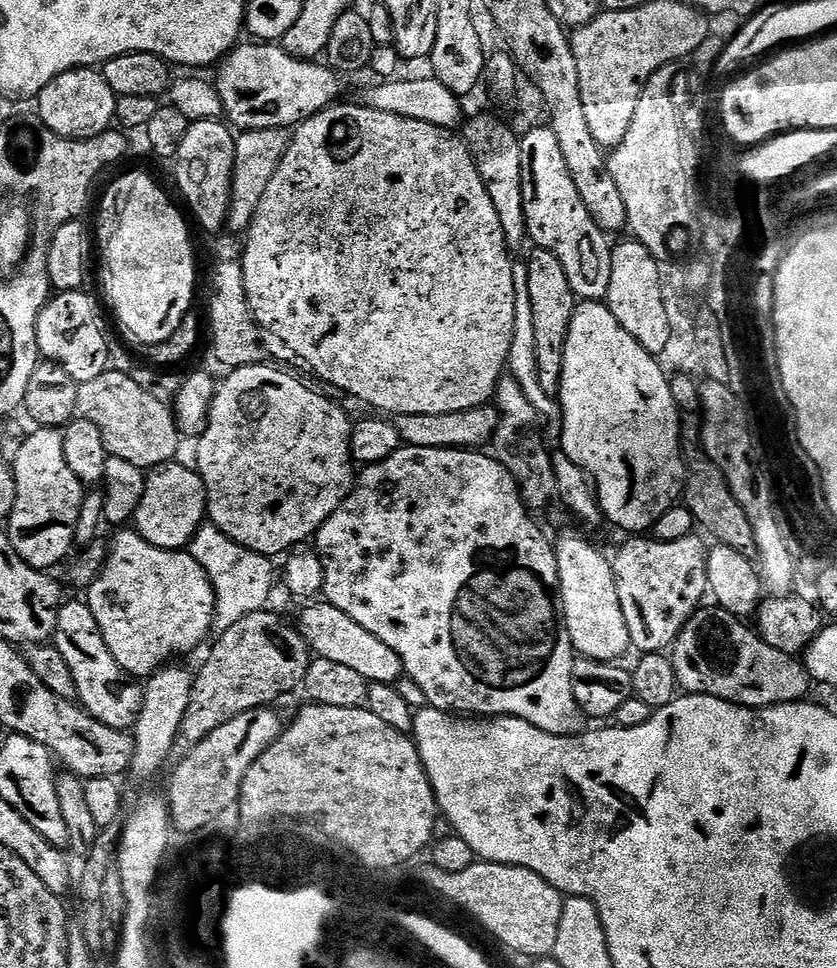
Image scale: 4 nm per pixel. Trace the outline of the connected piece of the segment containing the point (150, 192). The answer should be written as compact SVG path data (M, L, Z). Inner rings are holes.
M128 172L125 174L125 176L120 176L117 178L116 181L113 182L112 185L109 186L108 189L104 192L104 197L100 200L100 213L96 216L96 228L94 224L94 240L95 243L98 245L98 260L101 260L102 263L104 263L104 268L108 272L104 272L100 276L100 280L102 283L104 283L104 296L103 299L106 301L108 299L107 307L110 309L112 307L112 312L114 315L116 315L116 320L118 323L121 324L122 327L125 328L126 331L129 332L130 335L133 336L134 339L137 340L138 343L141 344L141 346L147 346L150 344L157 344L158 342L166 342L166 338L170 338L170 334L174 334L174 330L178 330L178 326L182 326L182 318L186 318L186 314L190 311L193 311L194 305L192 305L192 299L196 296L196 256L194 253L192 253L192 236L190 233L188 233L188 224L186 221L184 221L185 213L181 211L179 212L178 209L175 208L174 205L172 205L172 200L170 197L167 196L166 193L163 192L162 189L159 188L158 185L156 185L156 180L152 176L147 176L144 172Z

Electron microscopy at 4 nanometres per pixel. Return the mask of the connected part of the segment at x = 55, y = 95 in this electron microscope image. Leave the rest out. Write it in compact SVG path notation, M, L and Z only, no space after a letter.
M71 68L66 74L54 78L40 91L38 103L40 112L38 118L58 136L66 136L70 140L89 140L95 136L109 131L113 127L116 118L117 96L112 93L110 86L106 82L103 71L91 68Z

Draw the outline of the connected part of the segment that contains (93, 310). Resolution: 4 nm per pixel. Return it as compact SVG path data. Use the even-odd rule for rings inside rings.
M84 290L56 292L38 314L36 323L36 338L41 357L62 366L62 370L66 370L66 374L70 374L70 378L74 378L77 385L91 382L109 371L110 335L108 324L104 321L105 309L99 299L96 301L86 293Z

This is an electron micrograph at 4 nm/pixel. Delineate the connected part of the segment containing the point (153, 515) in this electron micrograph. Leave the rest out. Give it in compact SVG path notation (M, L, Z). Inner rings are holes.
M181 462L159 464L146 476L146 490L134 517L135 531L142 539L159 548L184 550L205 523L208 514L208 488L195 467Z

